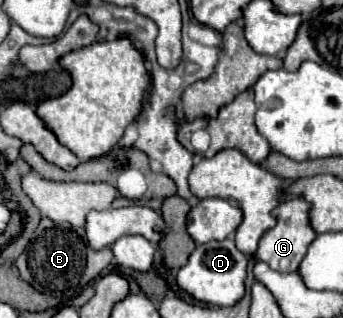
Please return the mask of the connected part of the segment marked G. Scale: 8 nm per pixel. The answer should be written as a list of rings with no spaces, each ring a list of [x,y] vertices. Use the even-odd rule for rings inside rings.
[[[290,197],[288,201],[282,201],[276,209],[274,209],[274,215],[276,215],[276,225],[272,229],[268,229],[262,237],[260,237],[260,243],[258,243],[258,249],[256,249],[256,257],[258,261],[264,261],[268,263],[274,271],[280,271],[280,273],[290,273],[290,271],[296,271],[300,261],[304,259],[306,255],[306,249],[308,245],[314,241],[316,233],[312,231],[310,227],[310,219],[308,219],[308,213],[310,213],[310,205],[302,199],[302,197]]]

